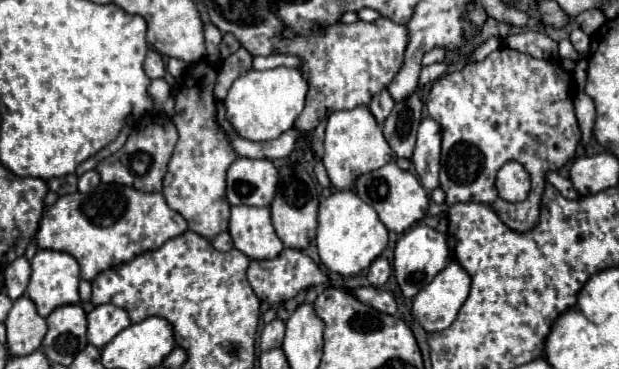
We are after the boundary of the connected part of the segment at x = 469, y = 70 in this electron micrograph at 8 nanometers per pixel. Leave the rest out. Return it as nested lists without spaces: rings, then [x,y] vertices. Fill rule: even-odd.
[[[501,46],[481,62],[467,64],[461,72],[453,72],[437,80],[427,96],[427,112],[441,126],[441,188],[447,194],[445,204],[485,202],[493,206],[499,218],[513,230],[527,232],[539,220],[539,202],[545,186],[545,172],[565,166],[581,140],[579,122],[573,108],[575,84],[573,74],[565,72],[559,62],[537,60],[519,50]],[[509,162],[519,162],[531,176],[531,192],[523,202],[505,202],[497,196],[495,174]]]

